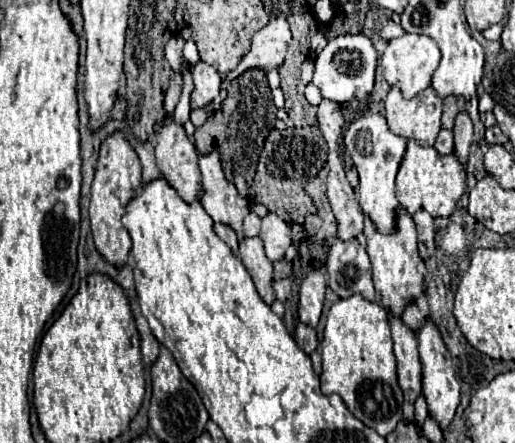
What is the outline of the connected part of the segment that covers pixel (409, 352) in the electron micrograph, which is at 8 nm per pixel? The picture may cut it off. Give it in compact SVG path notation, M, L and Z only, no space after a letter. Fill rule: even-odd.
M390 317L390 329L394 339L394 355L398 361L398 385L404 391L404 399L414 403L422 395L422 365L418 357L418 341L412 329L402 319Z

